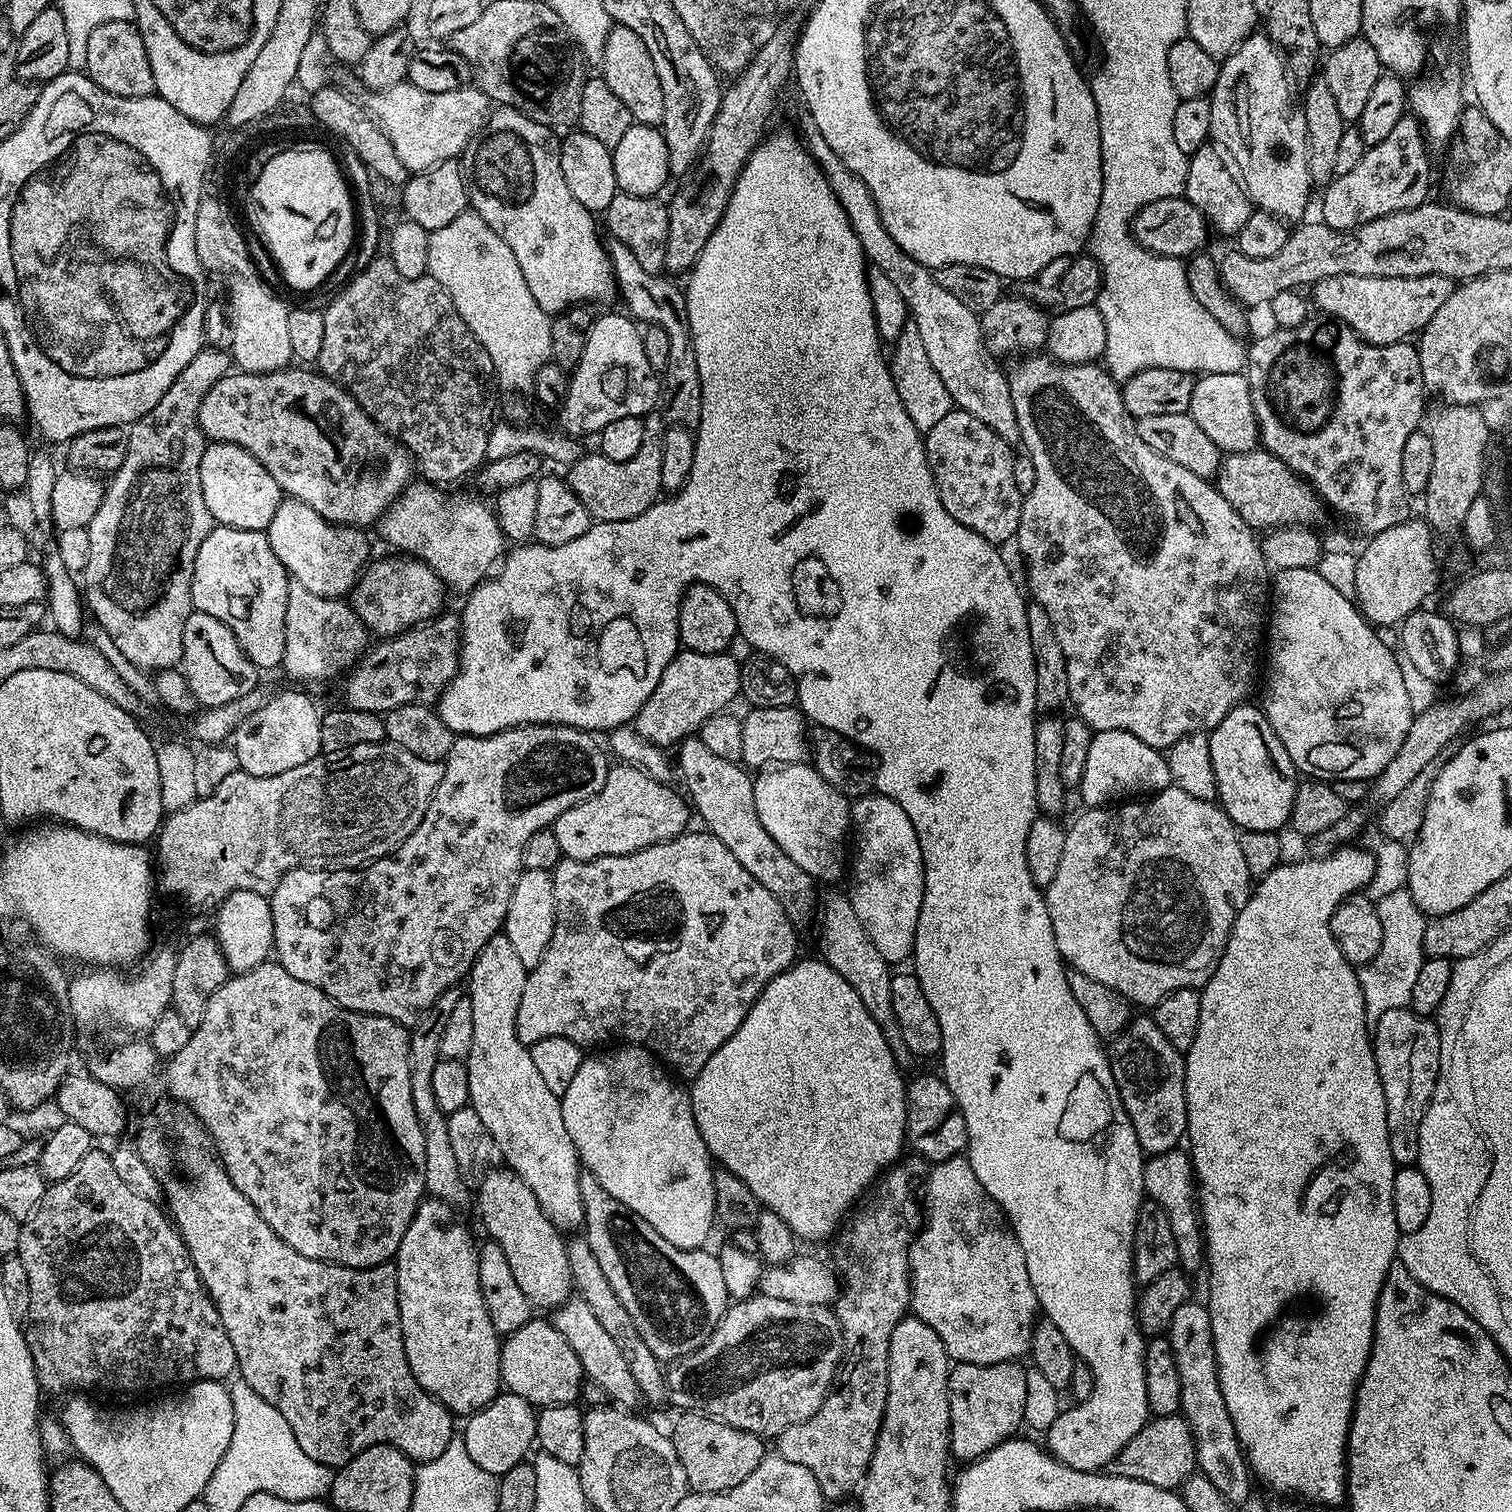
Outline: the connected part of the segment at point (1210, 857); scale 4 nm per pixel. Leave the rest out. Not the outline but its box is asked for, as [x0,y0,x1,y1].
[1044,786,1254,1006]

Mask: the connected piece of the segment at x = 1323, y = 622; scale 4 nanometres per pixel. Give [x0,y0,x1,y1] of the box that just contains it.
[1262,568,1414,782]

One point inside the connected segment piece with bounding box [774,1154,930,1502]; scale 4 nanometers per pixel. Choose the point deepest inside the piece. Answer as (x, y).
(836, 1444)

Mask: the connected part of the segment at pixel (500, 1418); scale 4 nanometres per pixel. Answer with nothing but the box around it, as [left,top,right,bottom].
[462,1390,536,1476]

